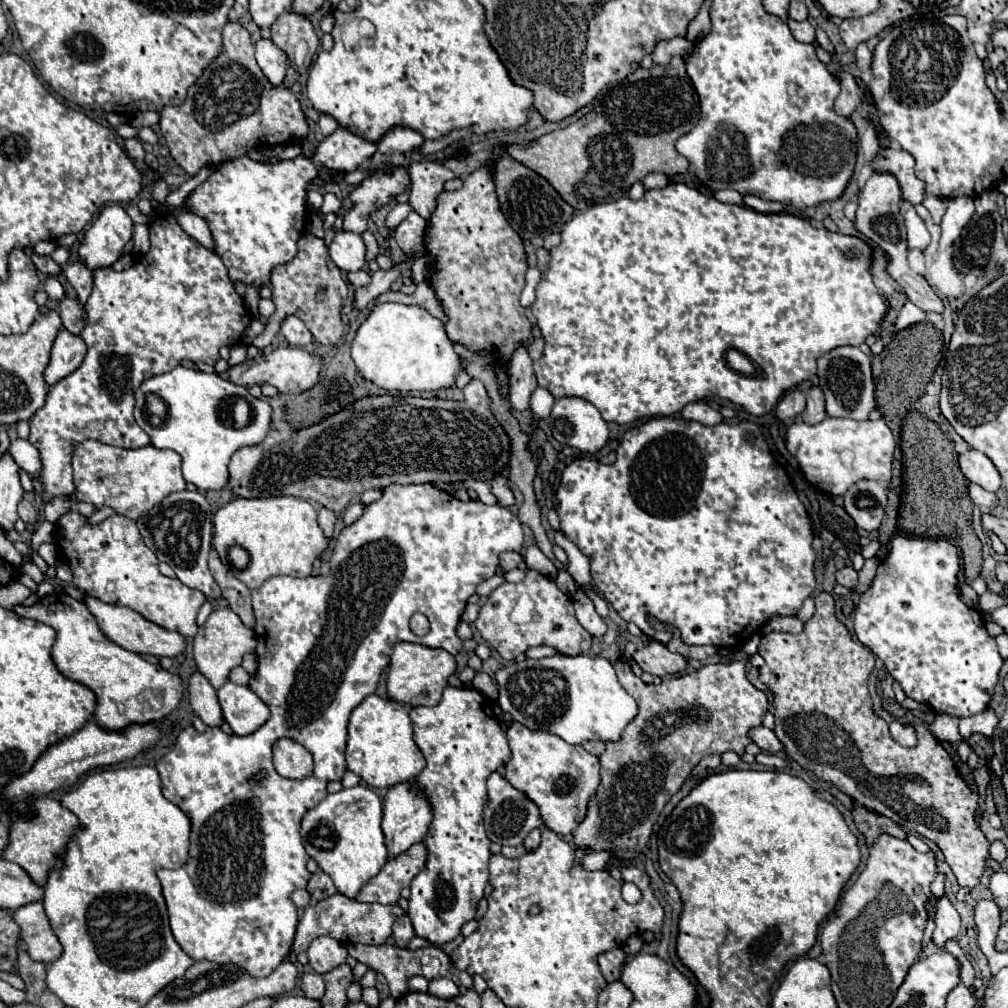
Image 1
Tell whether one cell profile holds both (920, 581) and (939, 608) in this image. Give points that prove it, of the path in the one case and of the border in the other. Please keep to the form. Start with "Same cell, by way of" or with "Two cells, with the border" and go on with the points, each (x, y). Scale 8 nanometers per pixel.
Same cell, by way of (933, 593)

